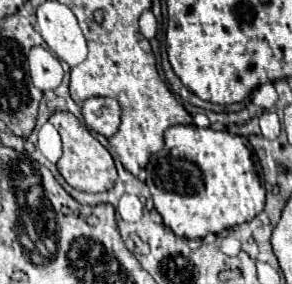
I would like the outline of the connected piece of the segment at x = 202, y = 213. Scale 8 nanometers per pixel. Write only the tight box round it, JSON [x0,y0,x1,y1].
[146,125,266,239]

